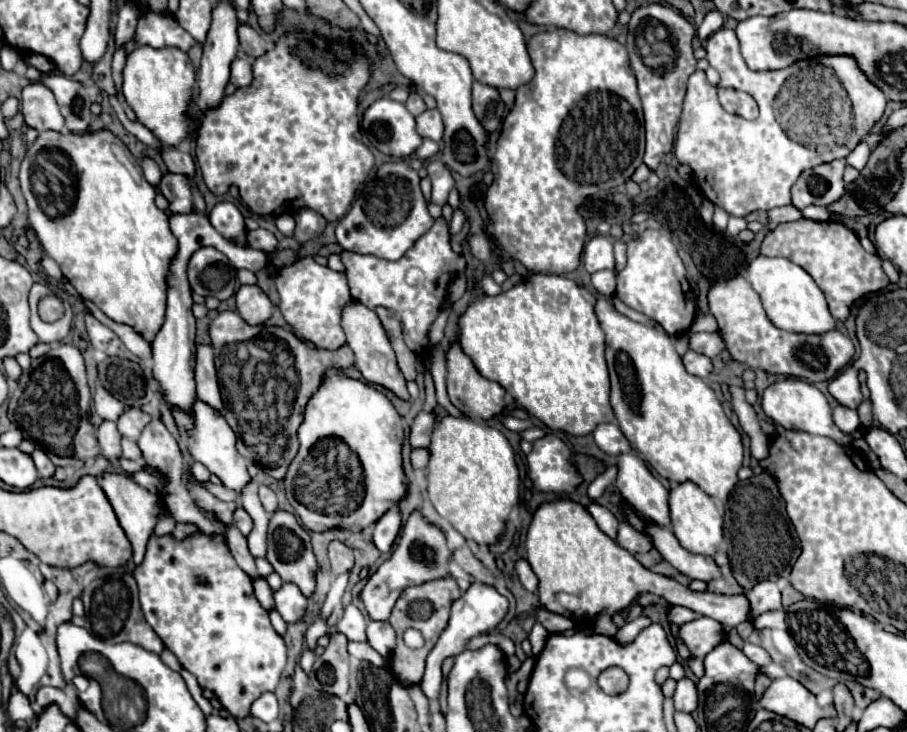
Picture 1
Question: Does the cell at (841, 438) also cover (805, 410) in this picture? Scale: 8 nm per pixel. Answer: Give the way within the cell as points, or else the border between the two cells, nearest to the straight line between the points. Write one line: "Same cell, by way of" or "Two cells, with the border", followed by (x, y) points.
Same cell, by way of (839, 437), (814, 427)

